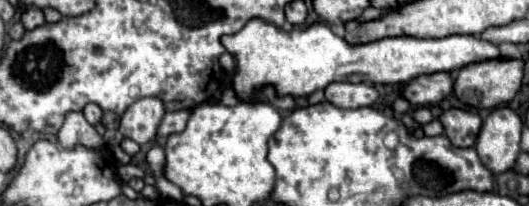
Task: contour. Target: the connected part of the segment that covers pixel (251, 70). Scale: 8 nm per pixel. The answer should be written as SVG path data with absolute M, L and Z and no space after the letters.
M259 17L247 21L239 33L223 35L221 41L237 63L235 73L223 81L221 89L231 87L241 101L259 101L259 91L267 85L275 89L277 97L307 97L335 81L371 81L375 85L395 85L407 83L419 75L459 71L465 65L501 57L493 43L475 39L473 35L451 35L443 39L385 37L363 45L351 45L343 37L335 35L327 23L313 23L303 29L293 27L291 31L285 31Z

